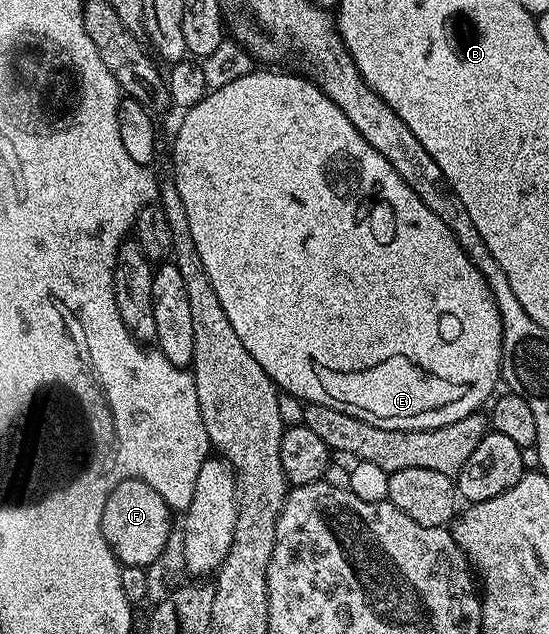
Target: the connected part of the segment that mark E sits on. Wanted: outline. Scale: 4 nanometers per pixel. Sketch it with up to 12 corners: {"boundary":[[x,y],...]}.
{"boundary":[[312,79],[184,112],[243,349],[379,429],[481,411],[495,297]]}

